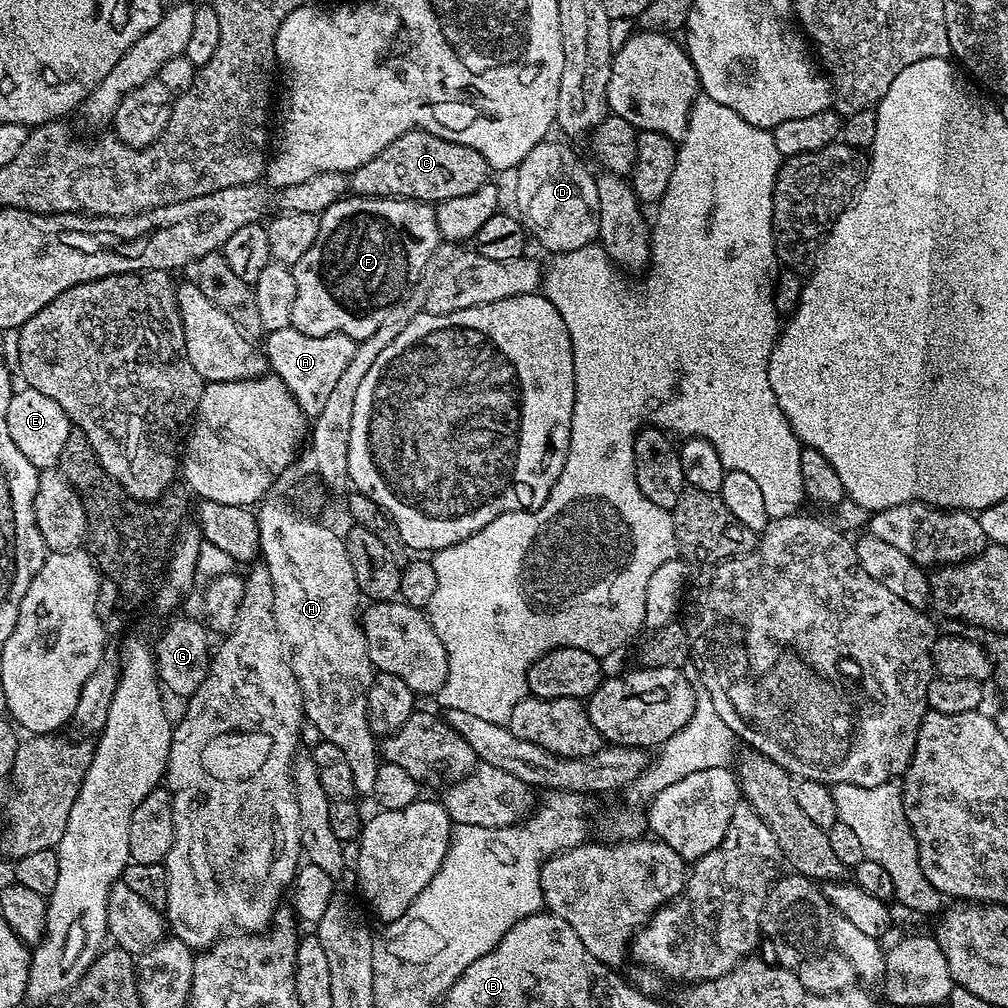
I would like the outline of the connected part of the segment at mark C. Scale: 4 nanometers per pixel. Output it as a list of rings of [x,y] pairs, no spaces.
[[[415,130],[403,133],[390,142],[370,162],[353,168],[348,176],[349,189],[358,196],[379,196],[381,198],[395,198],[397,200],[423,200],[425,202],[439,202],[446,198],[462,198],[462,194],[474,194],[478,186],[489,183],[490,169],[486,158],[478,154],[470,146],[450,142],[446,138],[436,137],[432,133]]]

